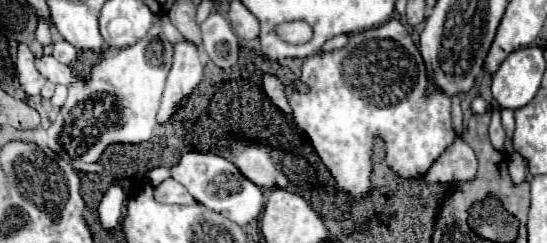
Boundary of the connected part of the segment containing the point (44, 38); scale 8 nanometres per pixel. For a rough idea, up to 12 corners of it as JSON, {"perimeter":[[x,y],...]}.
{"perimeter":[[38,19],[36,39],[50,45],[50,23]]}

